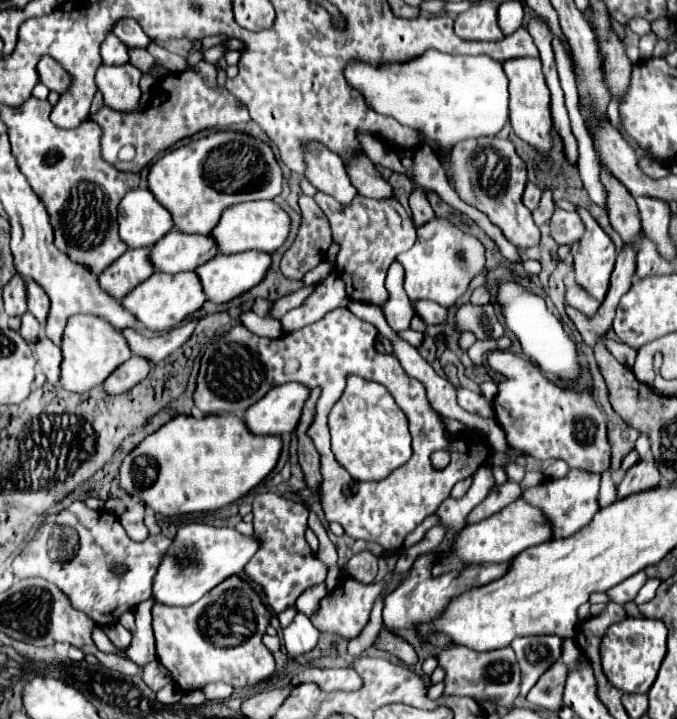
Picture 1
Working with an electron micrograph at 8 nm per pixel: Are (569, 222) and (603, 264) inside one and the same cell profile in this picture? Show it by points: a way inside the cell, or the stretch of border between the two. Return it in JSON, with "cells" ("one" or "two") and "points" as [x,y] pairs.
{"cells":"two","points":[[570,248],[575,243],[577,243],[579,239],[581,239],[581,237],[585,234],[586,231],[583,218],[578,213]]}

